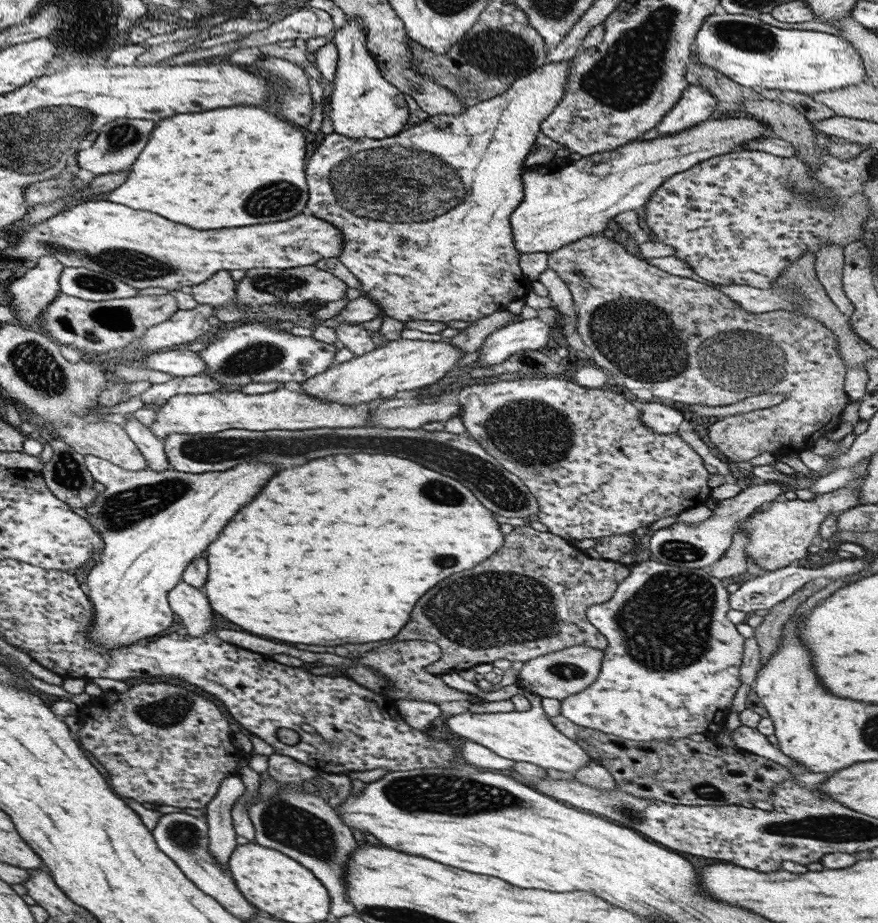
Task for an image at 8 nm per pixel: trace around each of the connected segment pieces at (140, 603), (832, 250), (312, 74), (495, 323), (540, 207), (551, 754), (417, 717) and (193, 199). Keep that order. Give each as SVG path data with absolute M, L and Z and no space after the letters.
M86 455L83 460L92 479L105 487L105 491L97 493L95 501L84 508L83 516L99 534L103 546L99 563L94 564L85 578L86 596L93 606L93 621L87 627L87 638L94 646L117 650L135 642L154 639L166 632L173 622L167 593L182 580L183 569L193 557L201 554L207 544L217 538L217 532L225 526L225 522L261 490L275 468L251 462L237 464L221 472L191 474L173 469L161 472L149 468L130 471L92 455Z
M825 243L819 247L814 262L814 270L817 282L823 286L825 294L829 296L829 300L835 304L835 308L845 314L845 316L853 313L854 306L843 293L841 284L841 272L843 270L843 246L833 243Z
M292 39L291 44L267 44L256 47L262 54L262 57L280 58L287 60L303 69L310 78L320 82L322 78L320 72L305 59L305 41Z
M505 310L477 318L477 320L473 320L469 327L459 330L457 335L448 339L448 342L451 346L459 348L463 353L477 351L487 335L493 333L495 329L513 322L516 315Z
M753 117L709 118L677 134L657 135L651 140L633 140L615 150L573 157L571 162L550 173L538 174L533 170L521 173L523 198L509 215L515 250L519 255L527 252L552 253L581 237L595 236L595 233L603 232L610 218L645 204L651 194L672 174L683 172L705 159L738 150L745 142L767 135L771 135L769 126Z
M523 691L522 695L530 703L528 710L518 712L463 712L450 715L447 720L449 733L455 735L459 740L471 740L481 746L485 746L501 756L512 761L530 762L544 768L553 768L574 774L577 769L581 769L587 761L592 759L585 754L581 747L567 738L563 733L557 731L549 721L547 715L541 707L541 697L531 692Z
M398 699L393 701L397 713L405 723L419 731L425 731L429 723L441 714L438 706L432 702L414 699Z
M253 106L175 114L155 122L149 142L131 164L125 182L99 199L147 210L195 230L215 230L287 220L306 211L305 137L297 126Z

